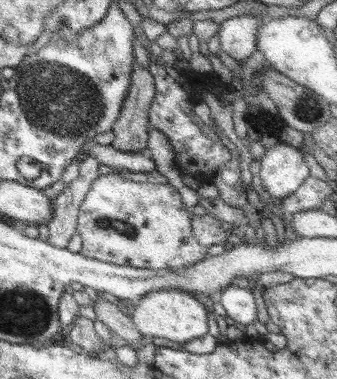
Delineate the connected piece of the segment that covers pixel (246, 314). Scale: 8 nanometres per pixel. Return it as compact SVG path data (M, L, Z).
M233 285L220 294L221 306L227 316L239 325L247 326L257 320L257 307L253 291L249 287L238 288Z

